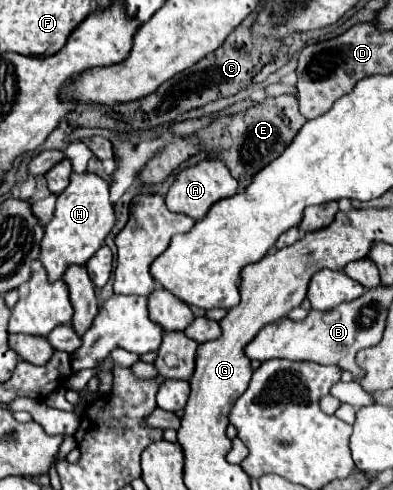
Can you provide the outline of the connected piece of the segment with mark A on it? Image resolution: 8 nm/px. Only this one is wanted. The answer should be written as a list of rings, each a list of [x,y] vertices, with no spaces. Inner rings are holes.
[[[203,159],[183,171],[177,173],[175,177],[175,183],[169,187],[167,195],[165,195],[165,201],[167,201],[167,207],[171,211],[177,211],[177,213],[187,213],[191,217],[195,217],[197,221],[205,217],[205,213],[209,211],[209,207],[223,199],[223,197],[231,197],[237,193],[237,179],[233,179],[229,167],[225,165],[225,161],[221,159]]]

